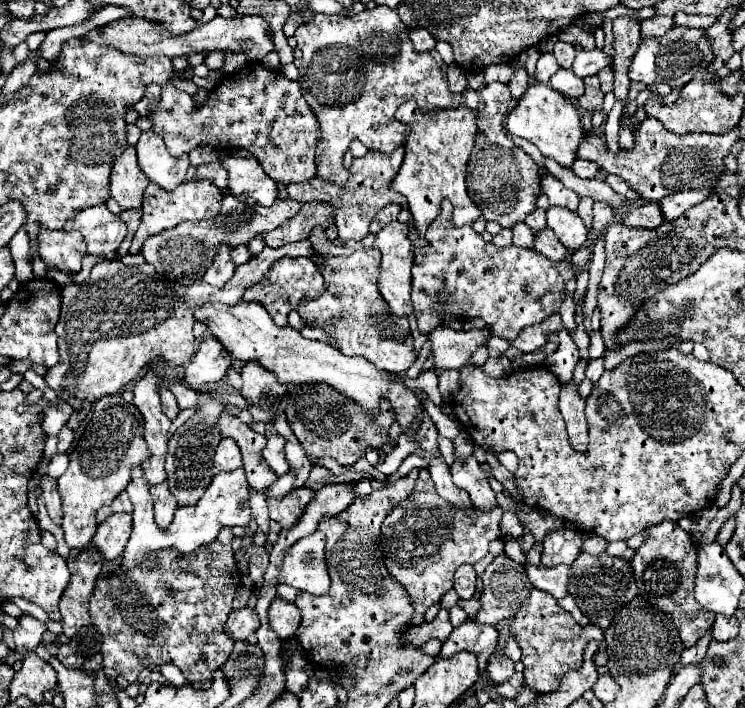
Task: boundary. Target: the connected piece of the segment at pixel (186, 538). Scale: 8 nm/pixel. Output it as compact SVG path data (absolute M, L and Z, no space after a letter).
M140 467L132 469L132 481L126 487L126 493L130 495L130 501L134 505L132 519L134 519L134 531L132 537L122 553L118 569L112 569L106 577L118 575L118 571L128 571L134 567L142 567L144 571L150 571L156 567L156 561L152 561L152 555L162 551L162 549L172 549L180 555L188 555L202 547L204 543L210 543L216 539L218 531L226 525L248 525L250 521L250 507L248 507L248 481L244 471L232 471L232 473L218 473L200 501L196 505L184 505L178 507L178 515L174 515L174 521L170 523L168 529L160 529L154 521L154 509L152 509L152 497L148 493L148 485L144 481L144 473Z

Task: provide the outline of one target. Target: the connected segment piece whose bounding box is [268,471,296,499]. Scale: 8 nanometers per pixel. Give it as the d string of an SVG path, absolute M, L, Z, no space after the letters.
M288 471L286 475L282 475L282 477L278 477L278 481L268 489L268 493L272 495L272 497L276 497L276 499L280 499L284 493L288 493L290 489L292 489L292 483L296 481L296 477L292 475L292 471Z

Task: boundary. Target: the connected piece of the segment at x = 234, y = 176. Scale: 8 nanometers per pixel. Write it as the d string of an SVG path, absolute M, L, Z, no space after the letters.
M222 159L222 167L228 171L228 187L232 195L242 199L254 199L258 205L270 205L278 197L276 183L264 173L256 159Z

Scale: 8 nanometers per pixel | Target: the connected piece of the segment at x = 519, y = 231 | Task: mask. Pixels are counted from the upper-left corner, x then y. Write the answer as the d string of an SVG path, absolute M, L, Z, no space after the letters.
M516 223L516 227L512 227L512 233L514 233L514 245L528 247L528 249L534 247L532 231L528 231L528 227L524 223Z

